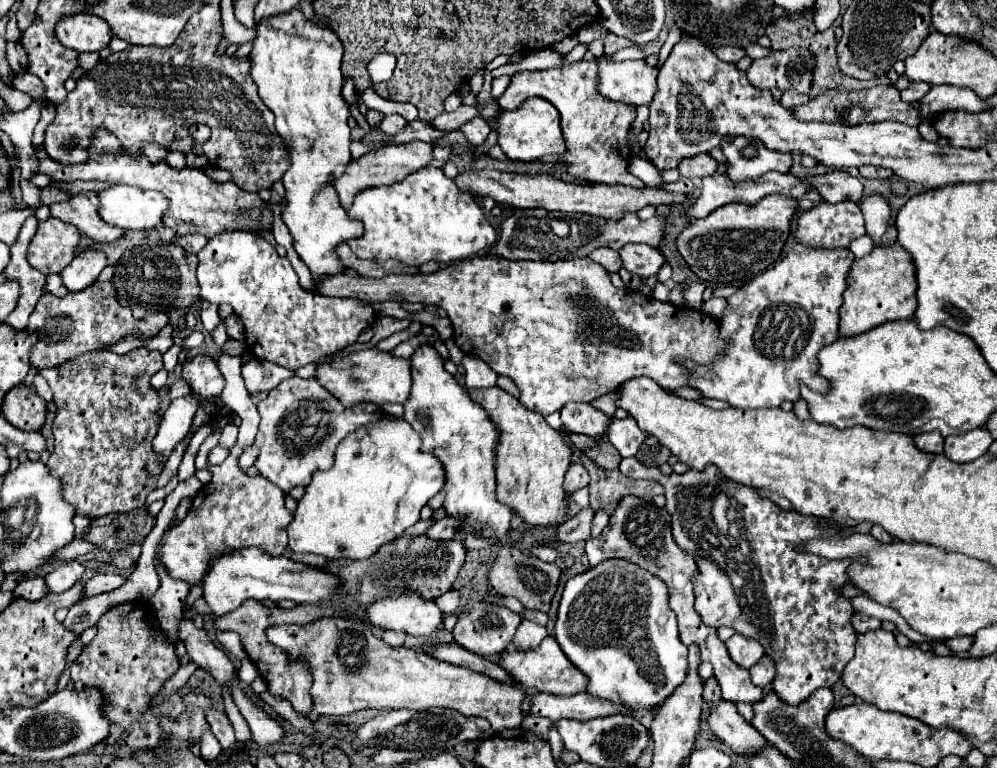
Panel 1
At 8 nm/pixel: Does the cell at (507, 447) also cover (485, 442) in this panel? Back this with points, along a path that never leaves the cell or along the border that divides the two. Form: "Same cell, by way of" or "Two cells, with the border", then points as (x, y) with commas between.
Two cells, with the border (468, 391), (469, 397), (485, 409), (491, 421), (494, 421), (497, 426), (499, 436), (496, 446), (496, 496), (501, 503), (512, 508), (515, 519)

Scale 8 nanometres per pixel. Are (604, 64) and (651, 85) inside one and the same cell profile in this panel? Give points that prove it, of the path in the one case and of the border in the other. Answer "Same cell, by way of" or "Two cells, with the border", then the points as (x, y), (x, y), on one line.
Same cell, by way of (626, 77)

